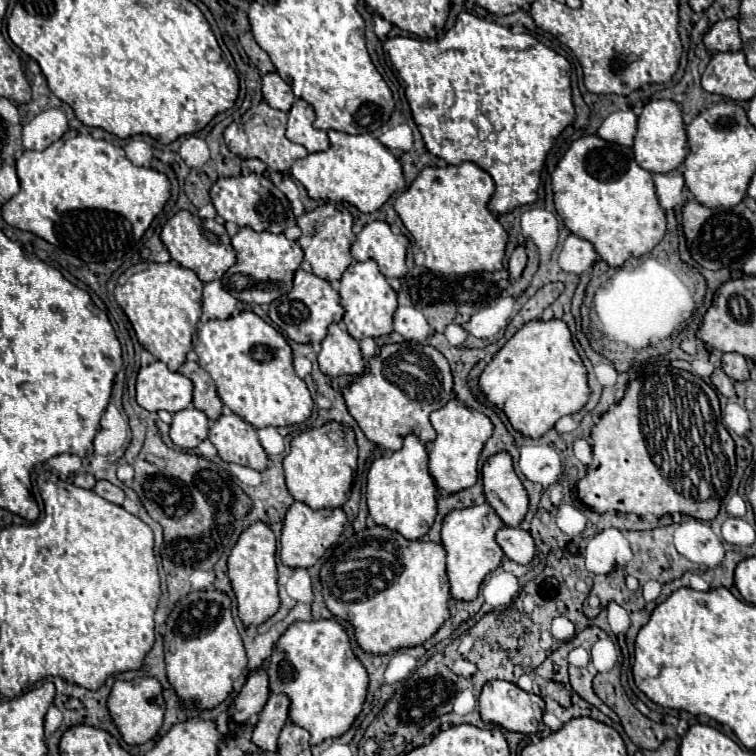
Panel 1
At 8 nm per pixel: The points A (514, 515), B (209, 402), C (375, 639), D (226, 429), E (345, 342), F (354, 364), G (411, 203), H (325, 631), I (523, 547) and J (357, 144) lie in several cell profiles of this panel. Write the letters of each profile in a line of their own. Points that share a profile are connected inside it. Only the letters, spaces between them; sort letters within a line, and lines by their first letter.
A
B
C
D
E F
G
H
I
J

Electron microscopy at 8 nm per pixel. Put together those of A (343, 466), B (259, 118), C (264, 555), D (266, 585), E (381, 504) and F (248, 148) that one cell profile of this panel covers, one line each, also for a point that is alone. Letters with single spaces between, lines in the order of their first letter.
A
B F
C D
E

